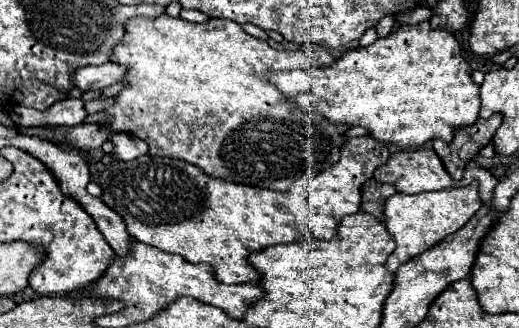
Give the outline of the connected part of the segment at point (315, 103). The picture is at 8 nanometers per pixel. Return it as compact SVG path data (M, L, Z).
M430 22L394 28L390 36L378 38L368 48L346 52L334 66L270 72L268 80L298 108L310 108L334 124L364 126L372 132L372 138L398 148L422 146L436 138L452 142L456 130L476 124L480 112L480 86L472 80L472 66L462 58L460 44L450 32L440 28L434 30Z

